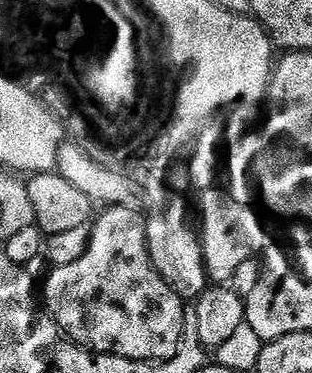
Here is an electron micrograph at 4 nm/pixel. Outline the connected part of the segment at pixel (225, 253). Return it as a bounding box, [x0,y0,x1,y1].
[198,187,268,282]

